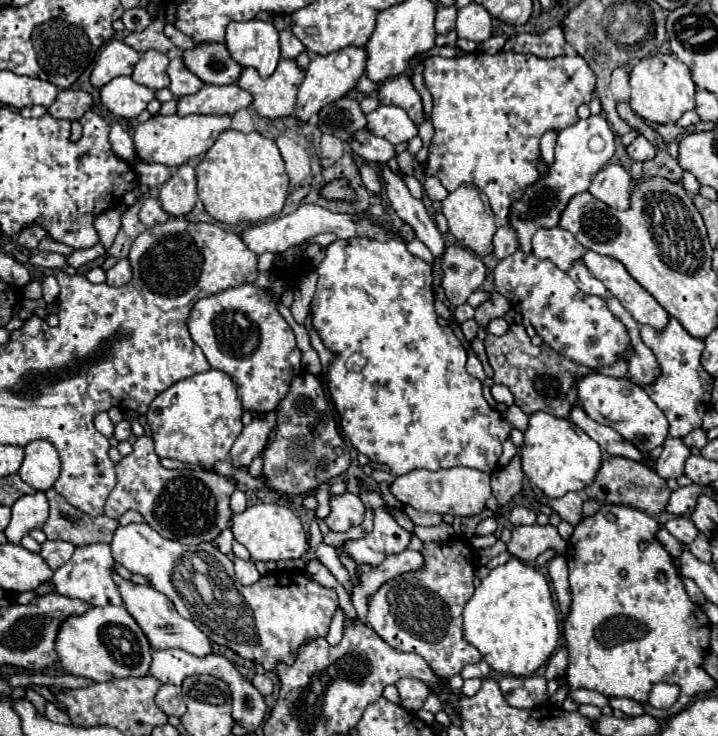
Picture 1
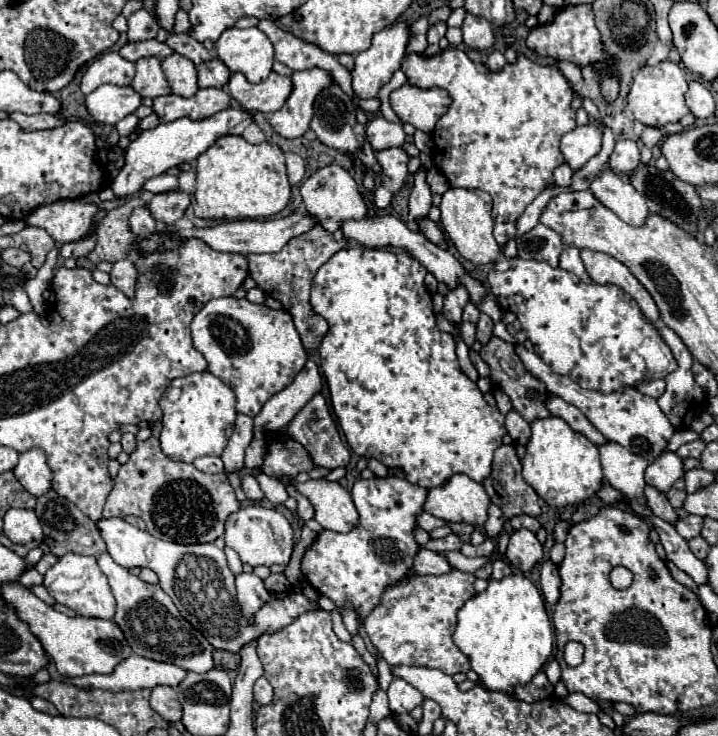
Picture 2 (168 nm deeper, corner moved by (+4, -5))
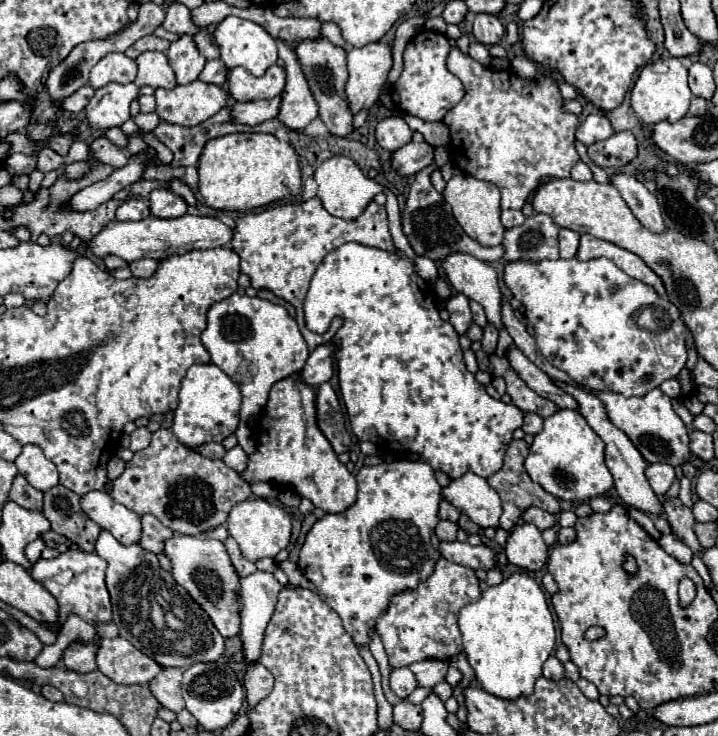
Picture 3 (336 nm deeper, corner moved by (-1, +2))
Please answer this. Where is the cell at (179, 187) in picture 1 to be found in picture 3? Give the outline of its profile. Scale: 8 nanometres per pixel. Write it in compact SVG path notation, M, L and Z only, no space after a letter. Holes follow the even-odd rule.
M152 190L148 204L156 218L178 218L186 214L186 202L170 190Z

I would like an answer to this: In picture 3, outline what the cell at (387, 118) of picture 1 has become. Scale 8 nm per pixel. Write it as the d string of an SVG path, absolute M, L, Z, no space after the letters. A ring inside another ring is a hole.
M390 116L376 126L376 140L384 150L396 152L398 148L412 140L412 130L404 122L404 118Z

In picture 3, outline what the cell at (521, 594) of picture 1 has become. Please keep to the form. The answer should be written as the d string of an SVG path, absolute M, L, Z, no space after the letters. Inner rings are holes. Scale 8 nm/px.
M512 574L502 584L488 588L478 602L460 610L458 626L464 654L482 690L506 700L534 692L534 682L542 676L542 664L554 652L556 630L546 596L528 574Z

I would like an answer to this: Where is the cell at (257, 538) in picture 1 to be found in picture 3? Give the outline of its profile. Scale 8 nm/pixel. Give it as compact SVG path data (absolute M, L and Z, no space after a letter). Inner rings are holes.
M250 498L236 504L228 514L228 532L238 542L240 552L250 562L258 562L260 558L274 558L280 550L290 544L290 516L282 506L276 506L264 498Z

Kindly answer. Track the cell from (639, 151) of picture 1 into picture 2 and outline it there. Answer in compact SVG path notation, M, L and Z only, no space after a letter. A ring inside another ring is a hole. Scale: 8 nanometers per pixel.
M627 139L627 141L617 141L615 151L609 157L609 167L615 173L631 173L637 169L639 165L639 147L635 141Z

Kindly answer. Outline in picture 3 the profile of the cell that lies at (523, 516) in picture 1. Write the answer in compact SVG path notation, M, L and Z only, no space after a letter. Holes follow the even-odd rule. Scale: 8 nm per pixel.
M536 506L528 508L524 512L522 520L524 522L532 522L538 530L546 530L546 528L554 528L556 526L556 516L550 514L550 512L546 512L546 510L542 510L542 508L536 508Z

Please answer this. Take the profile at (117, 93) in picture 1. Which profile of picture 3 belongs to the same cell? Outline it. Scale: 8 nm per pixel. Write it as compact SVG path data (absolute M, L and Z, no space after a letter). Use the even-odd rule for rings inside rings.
M106 84L96 90L94 98L84 108L86 120L98 130L122 126L130 118L130 102L134 98L138 98L136 84Z

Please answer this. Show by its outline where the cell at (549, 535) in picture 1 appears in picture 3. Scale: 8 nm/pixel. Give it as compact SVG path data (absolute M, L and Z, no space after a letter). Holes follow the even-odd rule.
M518 524L506 544L506 558L510 564L536 572L546 564L548 546L542 534L532 524Z

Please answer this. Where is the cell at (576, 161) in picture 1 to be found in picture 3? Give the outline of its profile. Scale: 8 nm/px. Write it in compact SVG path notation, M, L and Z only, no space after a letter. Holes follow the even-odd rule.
M598 112L598 114L588 114L586 120L578 126L576 130L576 138L580 142L584 142L586 146L590 146L592 142L598 142L598 140L606 140L614 134L612 130L612 124L610 120L606 118L606 114Z

